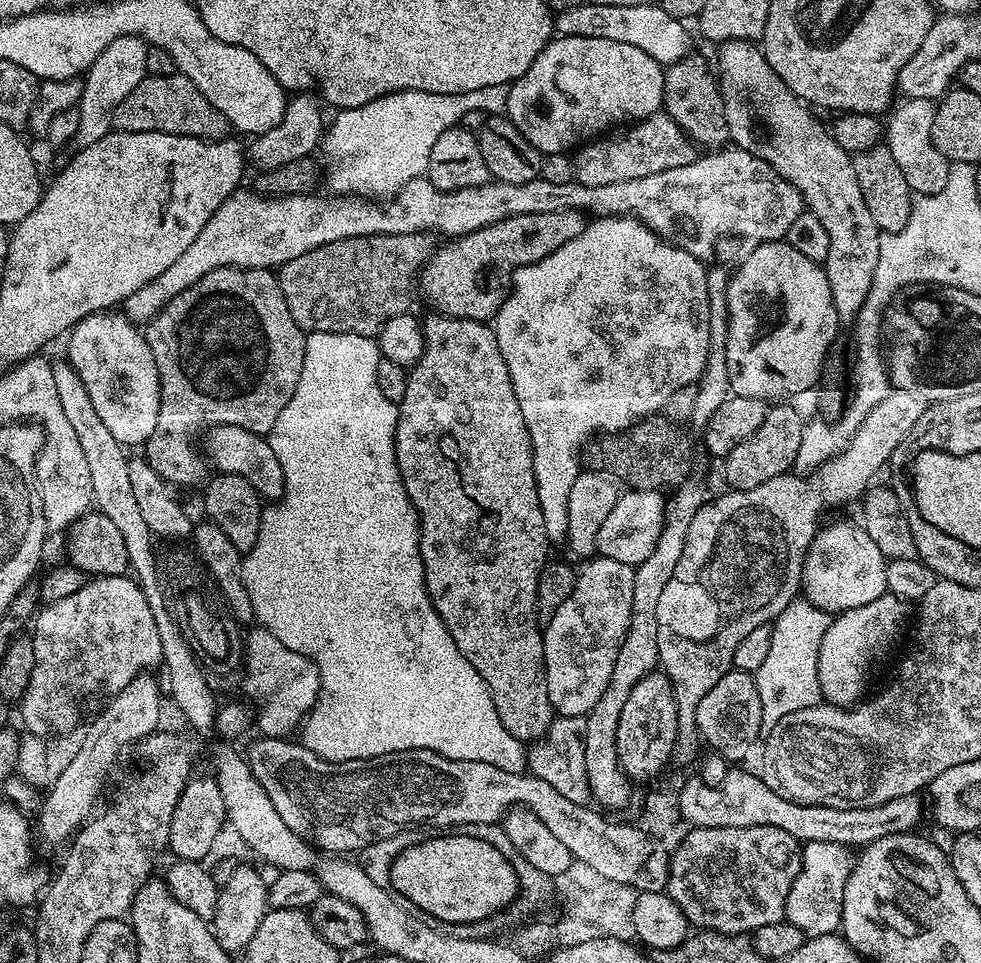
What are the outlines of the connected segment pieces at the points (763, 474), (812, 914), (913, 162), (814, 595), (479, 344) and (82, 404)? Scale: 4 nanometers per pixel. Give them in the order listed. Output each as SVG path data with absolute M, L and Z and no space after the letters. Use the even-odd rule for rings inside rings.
M776 402L769 407L766 418L762 418L762 426L746 438L746 442L734 446L728 456L723 457L724 480L735 491L750 490L762 482L781 474L788 474L796 468L798 446L802 446L805 417L800 417L800 412L792 402Z
M810 840L801 847L800 873L794 878L794 886L790 886L784 915L804 932L805 937L825 936L840 928L844 887L852 873L853 863L853 849L846 844Z
M926 98L901 99L886 120L886 146L890 154L894 154L898 170L902 170L902 175L917 197L938 194L938 190L946 186L948 177L950 161L941 154L938 146L934 146L932 137L935 113L936 104Z
M838 522L817 531L804 556L801 591L805 599L829 614L866 606L887 593L887 560L863 525Z
M439 314L428 315L432 316L425 315L422 320L424 326L422 358L408 372L406 394L398 401L400 417L396 423L396 465L400 471L400 481L404 483L406 494L412 505L416 507L416 514L420 518L420 557L424 563L424 581L432 605L438 610L458 650L462 650L466 662L470 662L470 666L474 666L474 670L478 670L478 674L486 682L494 706L498 710L498 718L502 718L502 726L506 726L506 730L510 730L510 734L521 742L535 742L547 734L554 713L546 690L544 634L541 624L536 620L538 578L540 571L550 560L548 556L550 541L546 534L546 526L542 522L542 506L538 506L538 486L534 478L530 434L522 418L522 410L518 406L518 398L510 382L510 374L502 358L502 350L498 350L495 331L483 320L463 320Z
M60 358L52 363L52 373L54 374L54 386L58 390L58 402L62 405L63 412L66 413L66 419L70 422L71 428L74 430L78 443L82 446L82 450L86 450L86 463L90 469L90 482L92 483L92 498L95 507L102 514L106 514L106 518L110 518L110 522L114 522L114 526L122 533L122 539L126 542L126 554L128 555L128 566L131 575L139 584L142 594L146 598L146 602L150 602L150 610L154 614L154 626L158 626L158 642L162 642L162 668L168 671L168 684L166 680L166 688L172 691L172 700L176 703L176 708L197 728L200 732L212 732L216 727L216 712L218 709L217 693L212 691L204 677L204 672L200 667L199 661L196 660L195 654L188 645L186 638L179 632L179 626L175 615L164 605L164 588L160 585L160 572L162 576L162 568L156 565L156 548L152 545L154 535L149 526L146 526L145 519L142 518L141 509L134 499L133 488L130 486L129 471L127 464L130 459L125 445L118 442L118 438L114 434L110 434L110 430L102 423L102 418L98 418L98 414L94 410L94 402L90 402L90 394L86 394L86 386L82 382L82 378L78 378L78 374L74 370L72 364L67 359Z

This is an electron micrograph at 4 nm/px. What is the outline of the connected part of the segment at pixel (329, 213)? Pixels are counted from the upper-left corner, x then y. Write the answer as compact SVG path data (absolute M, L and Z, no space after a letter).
M725 146L719 150L709 151L707 154L697 155L694 162L690 162L686 166L674 166L674 170L662 170L659 174L646 174L646 178L630 178L630 182L610 182L610 186L586 186L585 184L563 184L558 186L555 182L546 182L542 179L534 179L530 182L522 182L521 184L507 184L501 180L489 182L487 184L476 185L473 188L455 189L452 192L443 192L442 189L436 189L427 178L411 180L406 182L406 186L402 186L402 190L391 197L387 202L373 202L368 198L361 198L355 194L345 195L343 198L332 198L336 200L323 200L317 194L301 194L298 196L265 196L255 190L237 190L230 194L230 198L226 198L226 202L222 202L222 206L218 206L218 210L214 210L214 214L210 218L210 222L206 222L206 226L202 226L202 234L198 234L198 238L194 238L194 242L190 242L188 247L181 256L174 261L174 266L169 266L167 270L162 270L162 274L158 274L158 278L154 278L154 282L150 282L146 286L142 286L142 290L134 290L134 294L130 294L130 298L126 298L122 305L123 315L127 316L133 324L137 326L147 325L149 320L154 319L161 310L166 306L166 302L173 300L178 294L182 294L182 290L186 290L194 282L198 282L206 274L210 274L219 268L267 268L276 270L283 266L286 262L290 262L294 258L302 258L302 254L306 254L310 250L314 250L323 244L329 244L335 240L341 240L347 236L377 236L378 234L414 234L415 232L427 232L429 234L437 234L441 232L444 238L455 238L457 236L465 236L479 228L490 226L494 222L502 222L511 216L518 214L538 214L539 212L558 212L564 210L578 210L585 214L591 214L593 217L601 216L618 216L621 218L631 218L640 220L645 224L652 233L656 236L661 236L663 240L667 240L669 244L678 246L682 250L686 250L690 254L694 254L694 258L711 262L715 256L733 256L736 262L742 261L758 246L762 246L771 240L784 240L788 235L790 226L794 223L794 218L798 218L798 214L802 214L806 210L804 198L799 190L793 186L786 178L782 178L771 166L757 156L754 152L747 152L744 148L735 146Z

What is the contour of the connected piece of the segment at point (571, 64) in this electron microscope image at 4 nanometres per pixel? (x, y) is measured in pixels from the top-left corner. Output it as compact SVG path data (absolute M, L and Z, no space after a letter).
M556 36L530 62L530 70L507 89L506 115L518 126L522 138L542 154L567 153L607 133L611 124L645 120L661 111L664 68L650 54L627 42Z

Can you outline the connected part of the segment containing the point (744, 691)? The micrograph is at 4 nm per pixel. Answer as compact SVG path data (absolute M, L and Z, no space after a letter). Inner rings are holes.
M733 670L718 678L716 685L702 697L702 702L698 702L696 731L717 757L728 762L742 759L755 744L757 747L762 736L762 698L758 698L755 675Z

